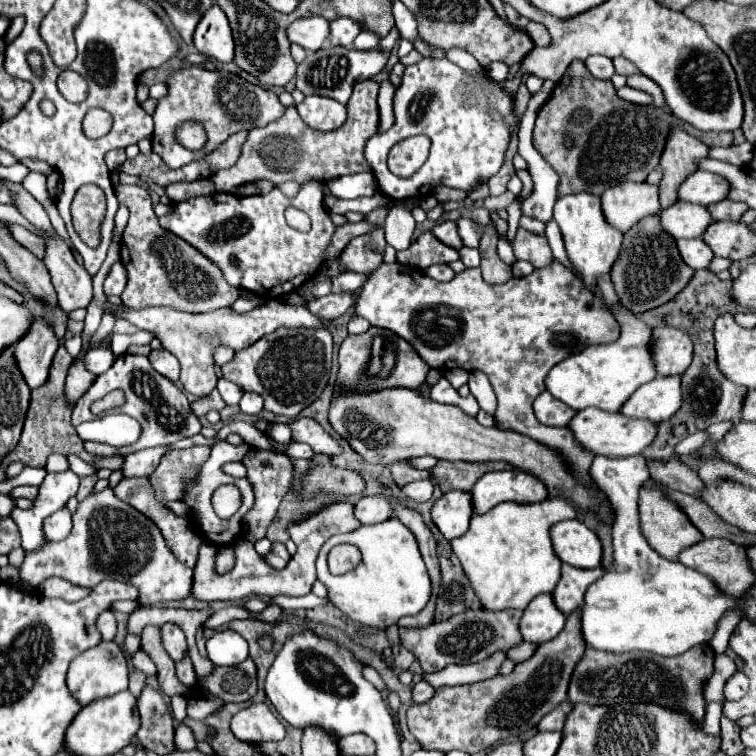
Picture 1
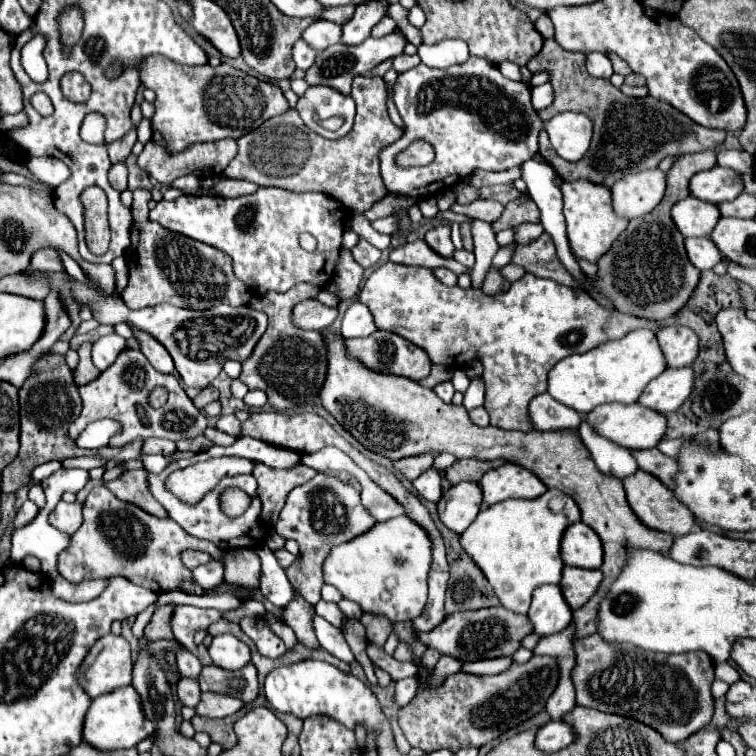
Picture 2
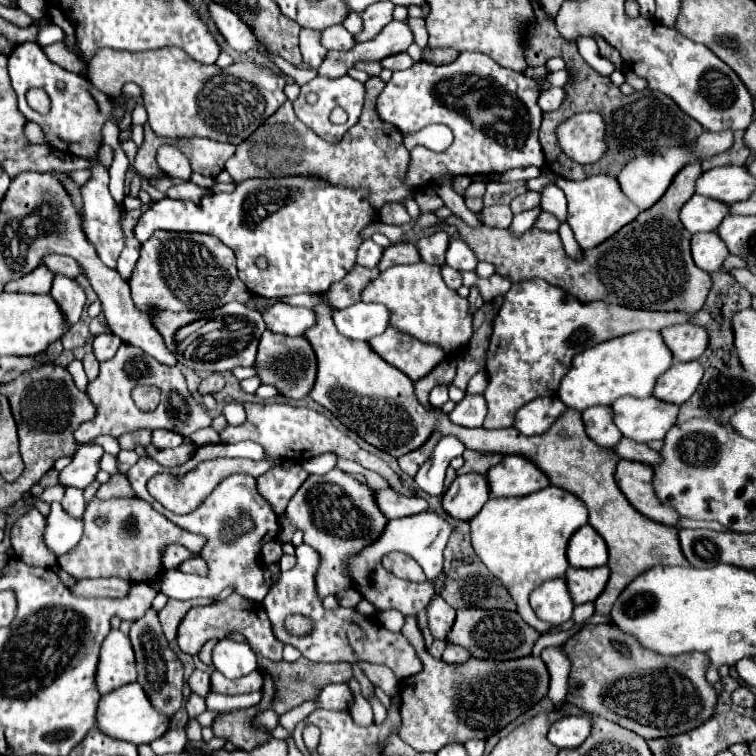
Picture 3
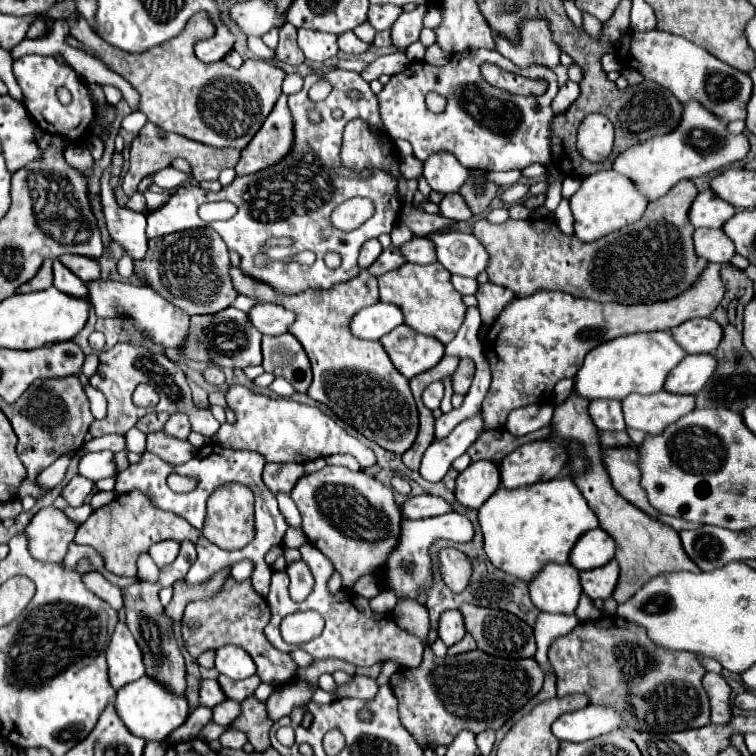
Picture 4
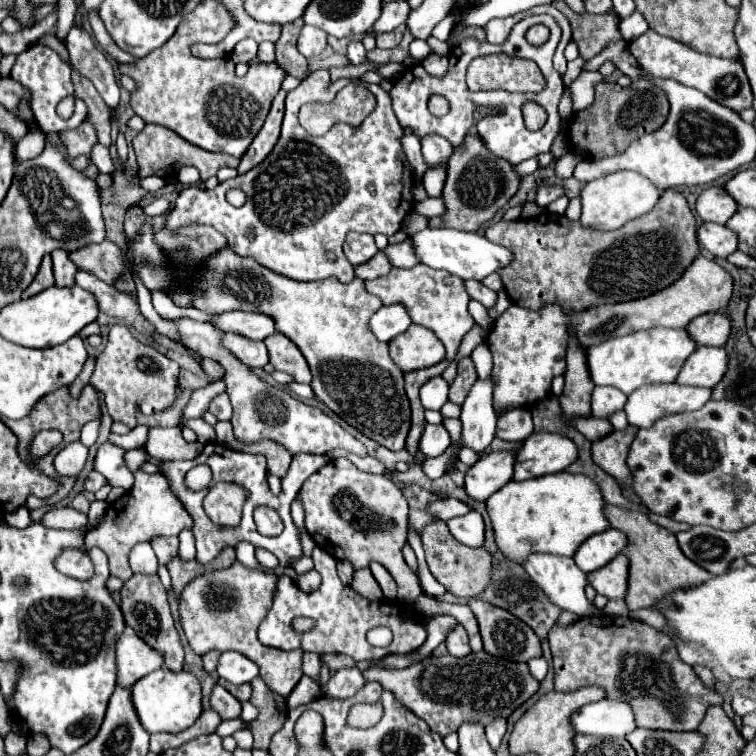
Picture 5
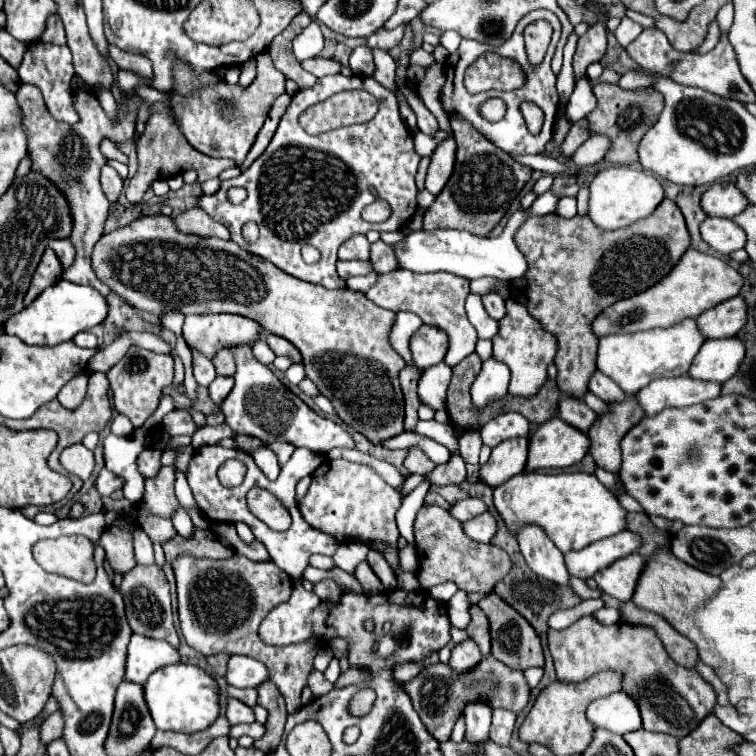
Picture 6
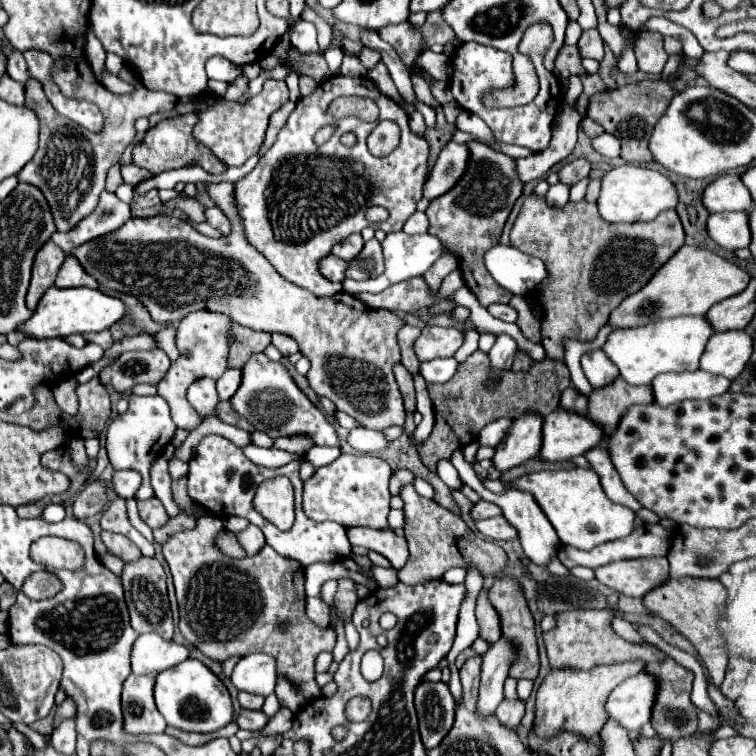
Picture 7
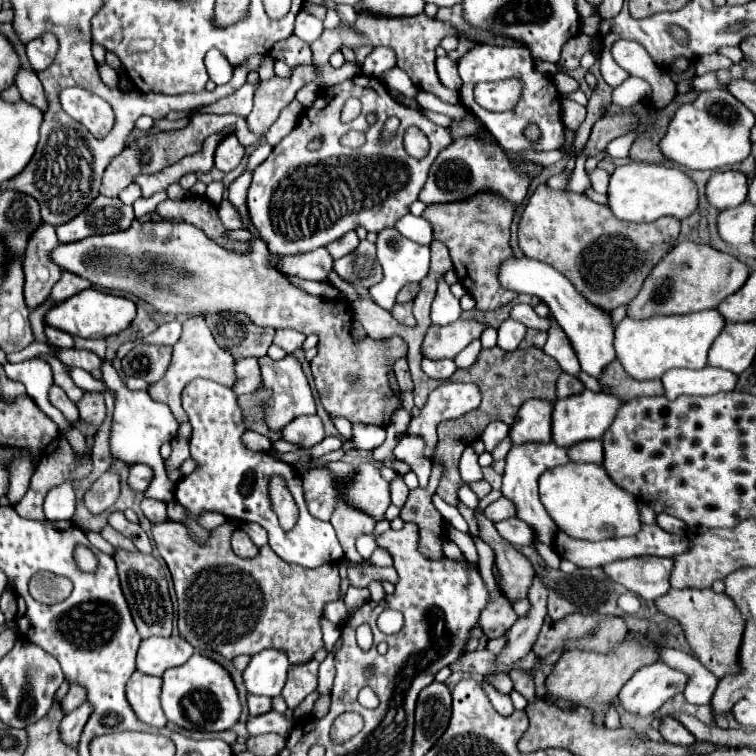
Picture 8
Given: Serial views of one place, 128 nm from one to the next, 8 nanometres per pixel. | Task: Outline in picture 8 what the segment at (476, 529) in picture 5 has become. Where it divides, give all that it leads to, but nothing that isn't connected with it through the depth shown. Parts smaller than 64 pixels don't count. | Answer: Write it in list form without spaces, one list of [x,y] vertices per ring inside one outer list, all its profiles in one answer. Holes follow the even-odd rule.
[[[516,518],[500,520],[500,522],[496,522],[496,530],[506,542],[510,542],[514,546],[532,544],[532,532],[528,532],[528,524],[524,524],[522,520],[516,520]]]

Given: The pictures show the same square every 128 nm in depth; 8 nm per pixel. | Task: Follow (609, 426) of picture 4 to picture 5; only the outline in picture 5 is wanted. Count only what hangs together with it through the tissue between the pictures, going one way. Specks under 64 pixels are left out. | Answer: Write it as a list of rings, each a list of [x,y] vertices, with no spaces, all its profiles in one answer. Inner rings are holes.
[[[594,388],[592,392],[592,416],[608,420],[612,414],[620,412],[626,404],[626,394],[618,388]]]

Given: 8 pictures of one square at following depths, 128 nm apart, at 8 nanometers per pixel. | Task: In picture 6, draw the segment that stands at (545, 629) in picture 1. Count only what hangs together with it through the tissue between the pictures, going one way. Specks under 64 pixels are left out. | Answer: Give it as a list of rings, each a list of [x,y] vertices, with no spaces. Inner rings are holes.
[[[536,526],[522,528],[518,536],[518,544],[532,572],[554,584],[570,586],[570,572],[566,568],[564,554],[552,544],[552,540],[548,540],[548,536],[544,536],[540,528]],[[606,606],[606,608],[602,608],[602,610],[596,610],[592,616],[594,616],[598,622],[602,622],[602,624],[614,624],[614,622],[620,620],[618,610],[616,610],[616,608],[610,608],[610,606]]]

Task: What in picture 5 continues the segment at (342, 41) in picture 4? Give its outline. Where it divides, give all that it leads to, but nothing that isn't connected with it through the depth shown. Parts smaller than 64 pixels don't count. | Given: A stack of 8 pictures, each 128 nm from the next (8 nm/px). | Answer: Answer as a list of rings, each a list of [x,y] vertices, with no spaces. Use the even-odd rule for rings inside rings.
[[[350,42],[346,56],[352,64],[360,64],[366,60],[366,48],[362,46],[362,42]]]

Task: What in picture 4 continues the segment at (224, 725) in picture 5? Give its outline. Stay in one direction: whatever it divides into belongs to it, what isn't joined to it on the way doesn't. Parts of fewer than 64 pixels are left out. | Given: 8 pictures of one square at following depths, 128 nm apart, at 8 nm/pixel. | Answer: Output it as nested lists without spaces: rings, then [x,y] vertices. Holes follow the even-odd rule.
[[[210,722],[210,724],[206,724],[206,726],[200,730],[198,738],[200,738],[200,740],[204,740],[204,742],[208,742],[208,740],[218,740],[218,738],[220,738],[220,734],[222,734],[224,730],[226,730],[226,726],[218,726],[218,724]]]

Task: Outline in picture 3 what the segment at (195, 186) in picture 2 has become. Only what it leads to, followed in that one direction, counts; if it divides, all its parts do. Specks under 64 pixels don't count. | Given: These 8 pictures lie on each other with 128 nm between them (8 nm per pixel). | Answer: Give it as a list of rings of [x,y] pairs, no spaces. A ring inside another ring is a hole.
[[[162,146],[157,152],[157,162],[163,171],[166,171],[170,176],[176,176],[180,180],[190,180],[190,164],[188,158],[176,150],[174,146]]]

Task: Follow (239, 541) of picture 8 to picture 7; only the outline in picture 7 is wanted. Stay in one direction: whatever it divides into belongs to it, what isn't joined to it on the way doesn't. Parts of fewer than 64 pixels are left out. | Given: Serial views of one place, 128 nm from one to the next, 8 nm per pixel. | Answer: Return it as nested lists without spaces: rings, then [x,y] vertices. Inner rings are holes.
[[[222,530],[222,532],[216,536],[214,544],[218,546],[220,552],[224,552],[224,554],[230,556],[230,558],[244,558],[244,556],[246,556],[246,552],[244,552],[242,546],[238,544],[236,536],[234,536],[232,532],[228,532],[228,530]]]

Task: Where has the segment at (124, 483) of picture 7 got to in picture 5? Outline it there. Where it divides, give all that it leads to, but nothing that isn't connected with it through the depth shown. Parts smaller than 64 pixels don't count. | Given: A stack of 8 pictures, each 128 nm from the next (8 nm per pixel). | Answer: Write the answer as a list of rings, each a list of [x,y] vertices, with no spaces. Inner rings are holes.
[[[92,470],[92,472],[88,474],[88,478],[84,480],[84,490],[86,490],[86,492],[96,492],[96,490],[100,490],[104,484],[106,484],[104,476],[100,476],[98,472]]]

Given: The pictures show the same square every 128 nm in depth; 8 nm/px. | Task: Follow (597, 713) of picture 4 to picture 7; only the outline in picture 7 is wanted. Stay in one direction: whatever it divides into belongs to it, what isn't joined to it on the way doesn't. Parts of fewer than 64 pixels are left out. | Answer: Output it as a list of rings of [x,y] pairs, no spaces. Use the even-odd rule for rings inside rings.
[[[644,672],[624,680],[608,696],[604,710],[608,718],[616,720],[626,730],[640,732],[650,722],[650,710],[656,696],[656,680]]]

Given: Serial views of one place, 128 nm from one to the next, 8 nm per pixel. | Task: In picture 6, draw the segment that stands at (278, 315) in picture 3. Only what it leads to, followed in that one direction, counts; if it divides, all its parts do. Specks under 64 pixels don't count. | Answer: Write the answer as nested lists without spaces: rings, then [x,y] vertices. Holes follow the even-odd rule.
[[[190,314],[186,316],[182,336],[190,346],[212,358],[224,344],[258,342],[262,326],[256,320],[238,314]]]

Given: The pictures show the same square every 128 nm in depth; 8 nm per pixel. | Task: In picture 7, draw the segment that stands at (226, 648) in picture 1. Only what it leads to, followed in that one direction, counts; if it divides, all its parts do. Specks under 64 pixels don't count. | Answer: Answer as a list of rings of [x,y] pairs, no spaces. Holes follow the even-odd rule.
[[[266,654],[244,656],[234,666],[232,684],[238,690],[268,696],[276,686],[276,662]]]

